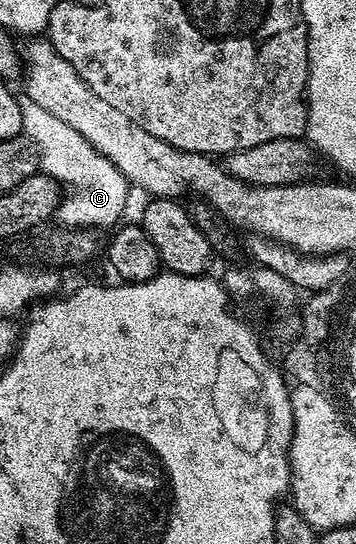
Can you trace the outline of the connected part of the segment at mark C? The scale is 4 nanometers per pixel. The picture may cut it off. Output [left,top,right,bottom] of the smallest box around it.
[17,93,131,229]

